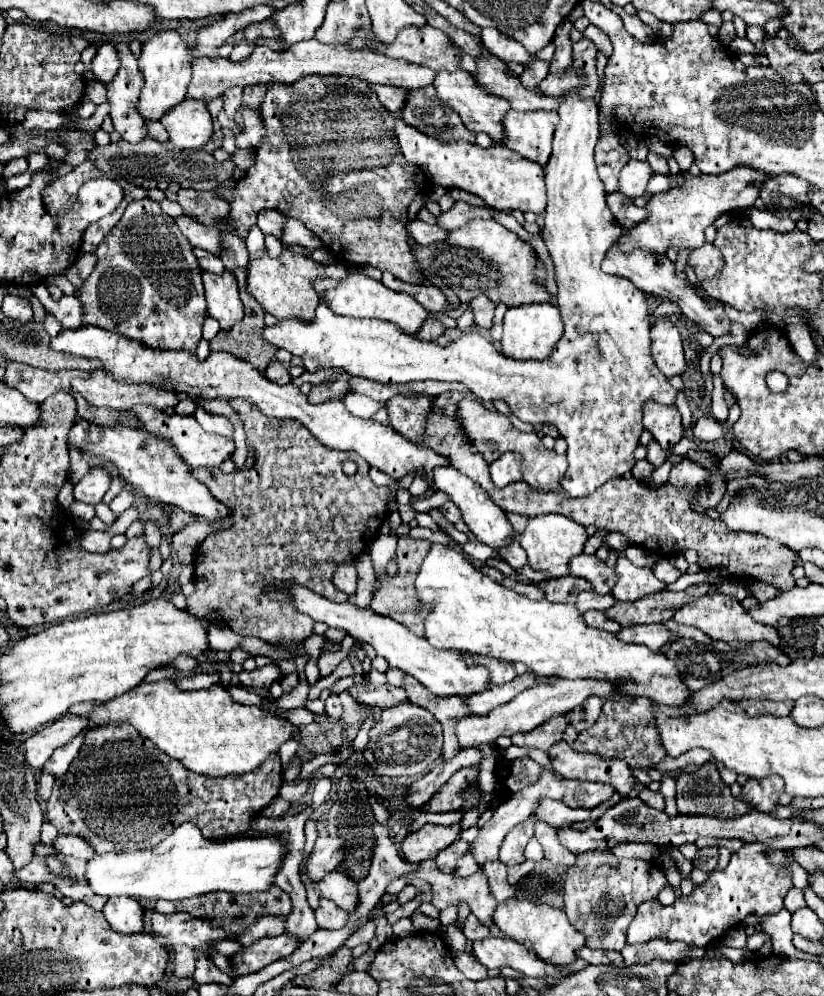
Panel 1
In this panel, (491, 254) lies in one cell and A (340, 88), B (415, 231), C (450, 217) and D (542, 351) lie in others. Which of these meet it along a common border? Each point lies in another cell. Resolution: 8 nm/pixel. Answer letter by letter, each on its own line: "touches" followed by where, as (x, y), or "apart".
A: touches (418, 264)
B: touches (433, 242)
C: touches (461, 226)
D: touches (528, 303)

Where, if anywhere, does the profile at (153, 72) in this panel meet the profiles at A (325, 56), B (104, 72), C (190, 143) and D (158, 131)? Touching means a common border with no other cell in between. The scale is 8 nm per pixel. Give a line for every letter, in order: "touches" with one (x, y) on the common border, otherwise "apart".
A: touches (190, 77)
B: apart
C: touches (171, 108)
D: touches (152, 119)

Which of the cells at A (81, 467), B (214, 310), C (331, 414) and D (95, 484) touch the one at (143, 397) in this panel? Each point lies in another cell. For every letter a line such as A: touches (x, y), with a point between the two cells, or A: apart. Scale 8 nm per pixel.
A: apart
B: apart
C: touches (127, 382)
D: apart

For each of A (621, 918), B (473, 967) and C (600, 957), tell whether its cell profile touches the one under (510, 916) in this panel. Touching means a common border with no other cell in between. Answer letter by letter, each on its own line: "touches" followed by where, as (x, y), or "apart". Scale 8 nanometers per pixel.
A: touches (573, 926)
B: apart
C: touches (578, 949)

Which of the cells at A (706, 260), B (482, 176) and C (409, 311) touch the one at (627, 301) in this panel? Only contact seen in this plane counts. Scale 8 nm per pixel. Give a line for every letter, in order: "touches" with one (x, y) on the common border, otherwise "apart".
A: apart
B: touches (546, 191)
C: touches (366, 318)

